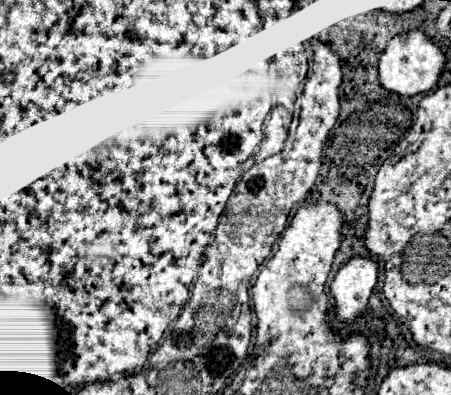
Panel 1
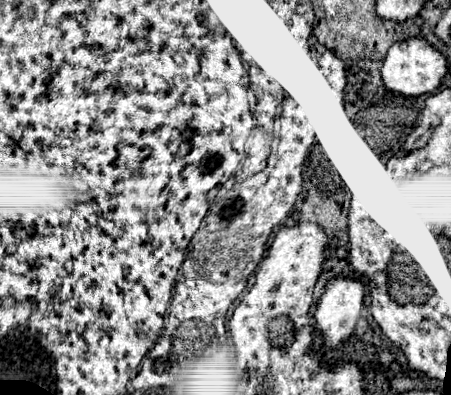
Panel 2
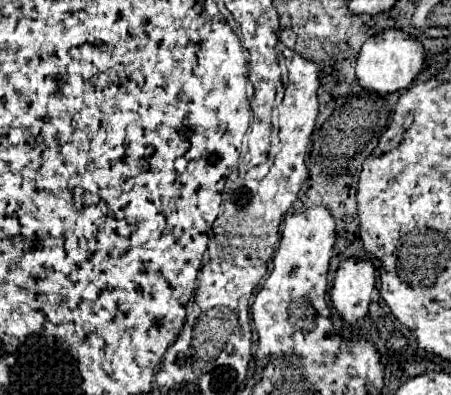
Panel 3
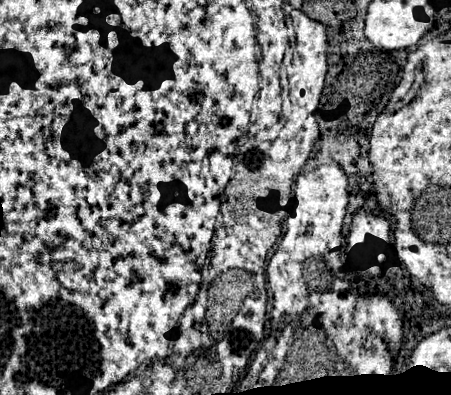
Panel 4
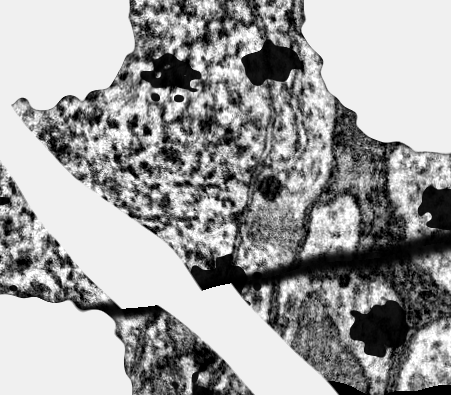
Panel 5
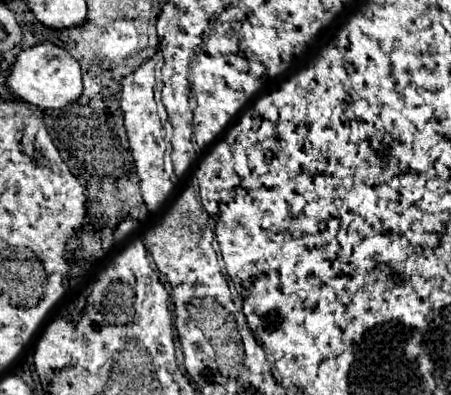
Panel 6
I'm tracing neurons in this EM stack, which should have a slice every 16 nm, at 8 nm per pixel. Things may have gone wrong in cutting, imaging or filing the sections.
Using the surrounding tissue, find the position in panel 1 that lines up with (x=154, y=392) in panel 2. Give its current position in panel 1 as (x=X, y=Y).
(x=175, y=366)

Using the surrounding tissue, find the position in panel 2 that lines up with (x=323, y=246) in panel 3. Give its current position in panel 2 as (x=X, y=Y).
(x=312, y=261)

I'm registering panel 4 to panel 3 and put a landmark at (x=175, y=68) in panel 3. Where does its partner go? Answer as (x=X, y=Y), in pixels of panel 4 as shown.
(x=183, y=32)

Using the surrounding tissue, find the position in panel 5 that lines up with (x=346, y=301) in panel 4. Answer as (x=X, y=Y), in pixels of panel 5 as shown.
(x=347, y=287)

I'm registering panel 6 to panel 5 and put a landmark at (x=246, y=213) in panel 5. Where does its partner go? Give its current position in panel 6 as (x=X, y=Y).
(x=204, y=213)

